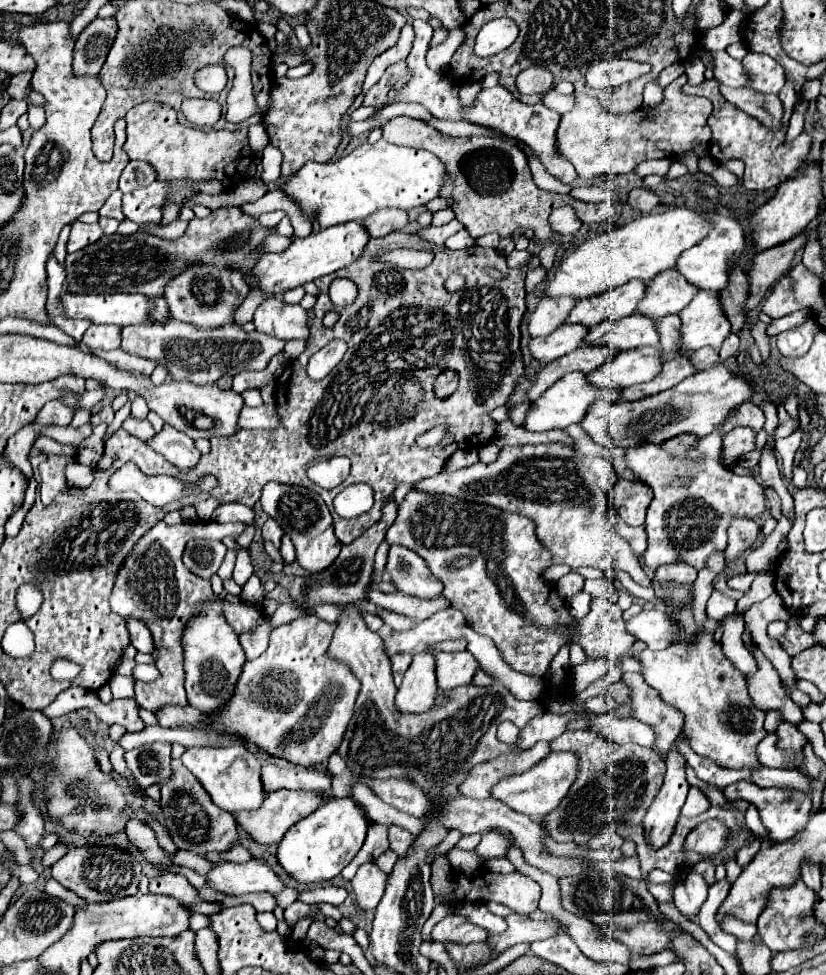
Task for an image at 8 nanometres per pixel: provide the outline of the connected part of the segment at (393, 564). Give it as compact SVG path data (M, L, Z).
M402 545L390 547L386 569L392 577L392 583L402 593L434 599L442 591L440 581L428 571L424 559Z

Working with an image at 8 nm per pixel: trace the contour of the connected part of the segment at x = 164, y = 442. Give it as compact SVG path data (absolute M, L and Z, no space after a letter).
M164 425L164 429L148 441L148 447L164 455L182 473L194 469L200 461L200 451L194 447L194 441L188 435L172 429L170 425Z

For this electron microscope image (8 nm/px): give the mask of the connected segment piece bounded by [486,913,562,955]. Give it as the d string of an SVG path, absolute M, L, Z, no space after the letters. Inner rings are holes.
M508 915L506 917L508 929L500 935L488 935L488 945L492 945L492 949L496 949L496 955L504 953L508 947L516 945L516 943L530 943L530 941L540 941L540 939L548 939L552 937L562 923L542 923L542 921L532 921L524 915Z

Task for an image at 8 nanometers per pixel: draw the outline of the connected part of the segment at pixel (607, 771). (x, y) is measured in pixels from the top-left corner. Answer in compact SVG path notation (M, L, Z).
M570 731L570 733L558 737L556 741L552 741L550 749L552 751L570 751L578 757L578 775L576 775L576 781L572 783L572 789L568 791L568 797L564 797L564 801L552 813L548 813L548 817L544 817L544 821L542 821L542 825L546 827L550 837L554 841L574 841L578 845L584 845L590 837L598 835L604 829L604 825L616 823L618 835L622 835L624 839L632 839L636 843L642 873L650 873L650 869L662 869L662 871L668 871L670 875L678 875L678 871L680 871L678 867L682 867L682 865L692 867L698 861L698 855L688 853L684 849L684 837L694 827L708 819L722 820L729 829L730 833L724 847L724 853L726 853L726 847L732 841L732 834L734 830L737 831L736 817L746 814L736 813L736 801L746 801L743 799L729 801L726 807L710 806L697 817L688 819L688 821L678 821L678 827L676 827L670 843L666 847L654 851L646 843L642 825L634 827L634 823L632 823L634 807L652 805L652 801L658 795L662 781L664 781L666 763L658 757L658 753L654 749L640 747L634 743L612 745L604 737L590 733L590 731Z

